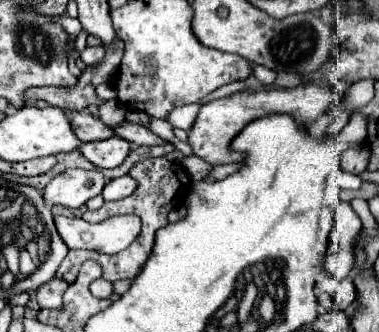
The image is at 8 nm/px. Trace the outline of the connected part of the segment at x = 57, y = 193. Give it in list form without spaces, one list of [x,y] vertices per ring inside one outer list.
[[[65,170],[45,186],[43,198],[51,204],[79,208],[89,198],[101,194],[103,186],[105,176],[99,170]]]

